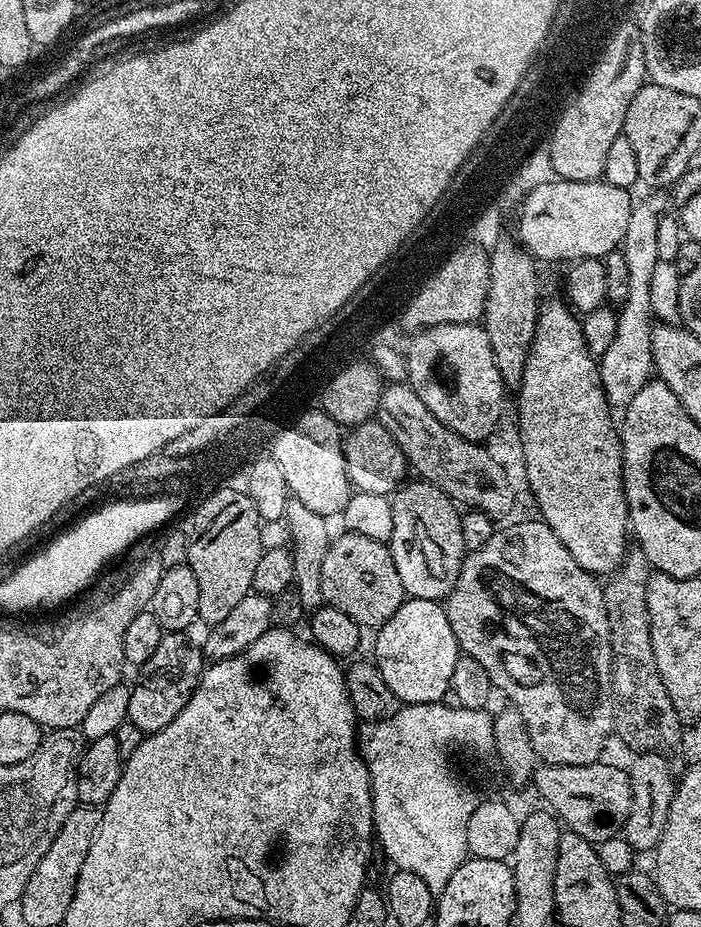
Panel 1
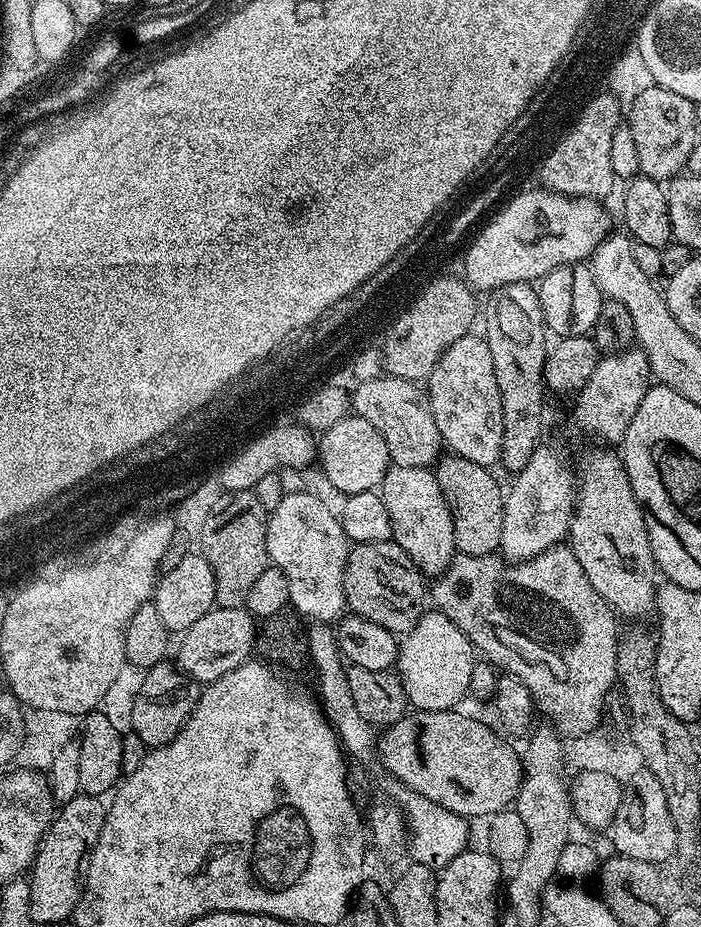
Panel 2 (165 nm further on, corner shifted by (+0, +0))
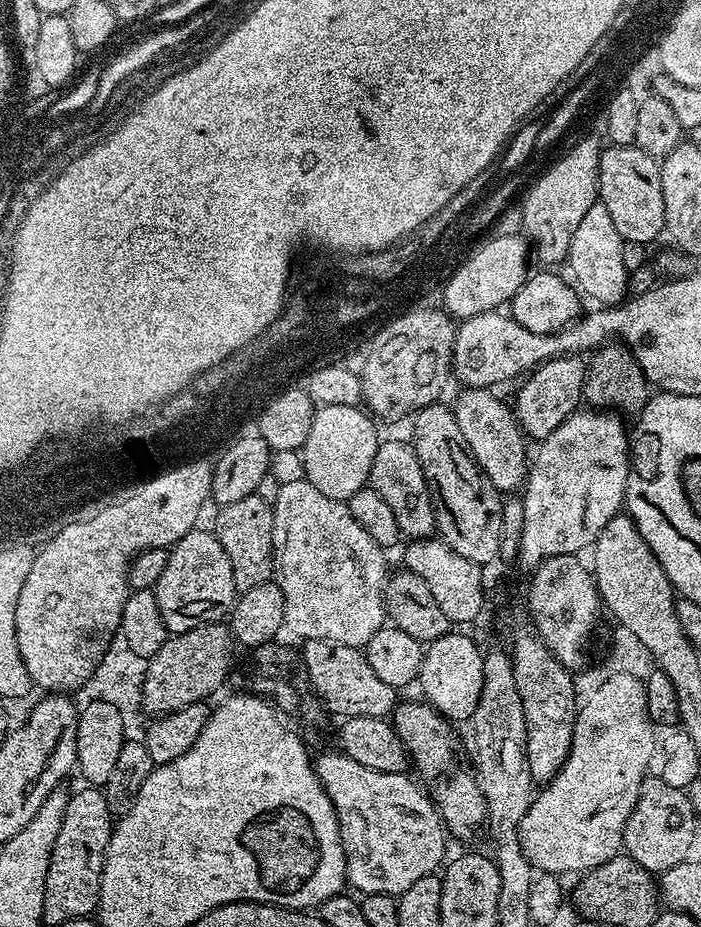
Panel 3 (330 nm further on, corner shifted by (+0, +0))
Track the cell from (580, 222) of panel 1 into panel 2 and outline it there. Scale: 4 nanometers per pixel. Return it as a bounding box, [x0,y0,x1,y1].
[468,195,610,284]

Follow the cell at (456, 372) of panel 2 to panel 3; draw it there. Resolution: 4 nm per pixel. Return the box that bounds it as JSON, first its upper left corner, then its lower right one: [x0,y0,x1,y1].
[454,387,530,494]

